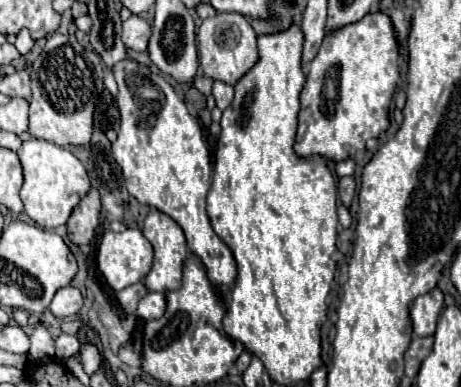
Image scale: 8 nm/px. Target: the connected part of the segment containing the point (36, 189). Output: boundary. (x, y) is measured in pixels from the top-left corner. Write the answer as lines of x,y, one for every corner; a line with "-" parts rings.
37,138
23,142
17,156
23,164
23,174
25,174
25,182
21,188
25,214
31,220
35,220
35,224
47,230
67,224
73,208
79,204
79,200
83,200
83,196
87,196
91,188
87,170
81,164
81,160
75,154
71,154
67,148

